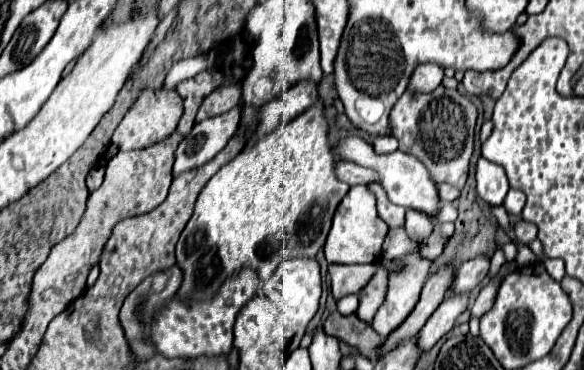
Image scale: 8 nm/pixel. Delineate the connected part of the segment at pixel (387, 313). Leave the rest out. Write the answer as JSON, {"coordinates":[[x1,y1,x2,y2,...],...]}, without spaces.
{"coordinates":[[419,251,403,257,401,261,405,263,405,269,389,275,389,291,385,303,381,305,371,323,371,327,379,333,383,341,409,317,413,307,417,305,421,287,431,267,431,261,421,259]]}

